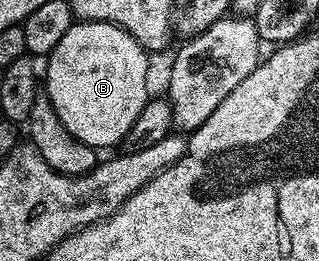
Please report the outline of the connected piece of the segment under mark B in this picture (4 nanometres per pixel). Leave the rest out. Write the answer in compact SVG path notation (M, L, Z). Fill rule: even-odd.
M84 20L71 25L61 42L53 46L51 51L55 65L45 72L45 95L53 110L57 110L57 118L61 118L61 126L73 134L85 146L96 150L122 145L129 134L133 122L137 122L137 114L146 106L149 99L147 93L147 59L149 53L123 28L105 22Z

